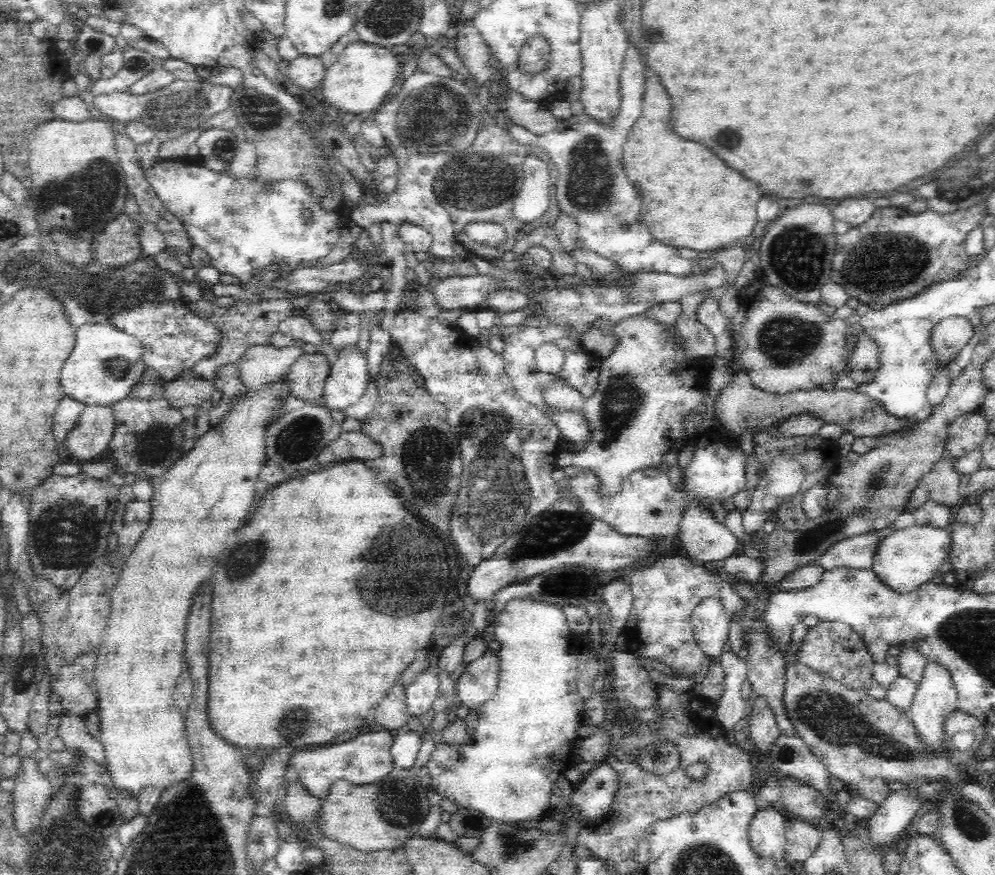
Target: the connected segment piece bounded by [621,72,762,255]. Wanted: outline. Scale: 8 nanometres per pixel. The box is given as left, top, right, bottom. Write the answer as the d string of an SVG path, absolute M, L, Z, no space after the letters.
M648 72L644 110L626 134L621 161L628 180L640 194L641 221L655 241L676 250L690 248L701 255L711 255L732 246L744 246L745 238L754 232L756 204L762 198L758 186L734 170L728 170L724 162L720 162L720 158L716 158L708 148L700 146L698 142L686 142L672 130L670 98L654 72Z

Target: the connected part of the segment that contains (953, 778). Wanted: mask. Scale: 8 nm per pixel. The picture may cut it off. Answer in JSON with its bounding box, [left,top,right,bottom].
[781,661,964,808]

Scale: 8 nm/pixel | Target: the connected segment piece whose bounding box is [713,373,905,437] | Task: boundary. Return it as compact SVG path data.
M735 373L728 385L714 399L714 417L730 431L739 435L745 430L760 430L780 425L784 420L801 412L812 412L820 415L827 423L842 425L844 429L857 436L877 436L886 430L896 430L904 427L902 419L895 418L884 411L878 402L873 401L861 390L847 391L844 389L816 389L811 391L796 391L788 394L770 394L752 384L748 373Z

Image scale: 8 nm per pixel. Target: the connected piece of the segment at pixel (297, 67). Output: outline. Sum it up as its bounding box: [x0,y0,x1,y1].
[287,55,326,91]

